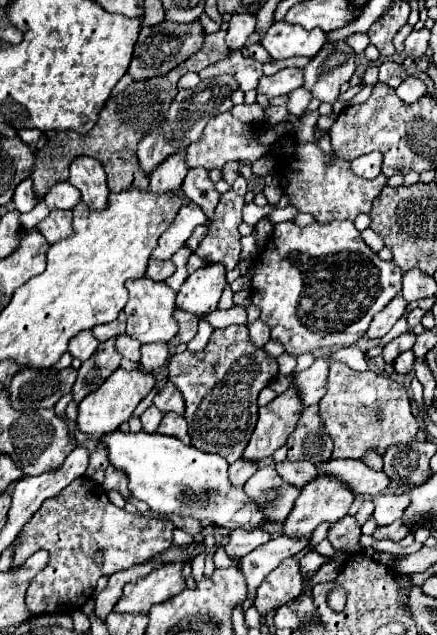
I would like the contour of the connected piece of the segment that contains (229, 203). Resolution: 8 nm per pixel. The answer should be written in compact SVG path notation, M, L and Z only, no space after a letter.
M233 189L219 198L213 224L209 226L209 234L203 238L195 252L199 258L209 264L219 262L225 266L225 270L233 270L237 266L241 252L241 234L237 230L237 226L241 224L241 208L243 198L235 194Z

